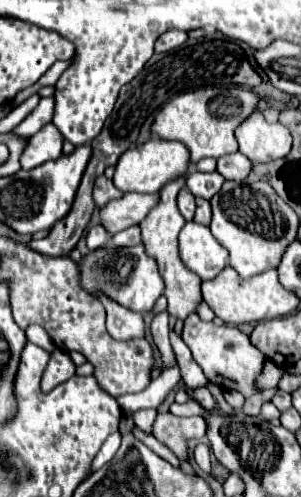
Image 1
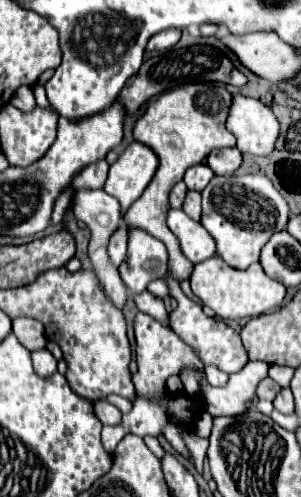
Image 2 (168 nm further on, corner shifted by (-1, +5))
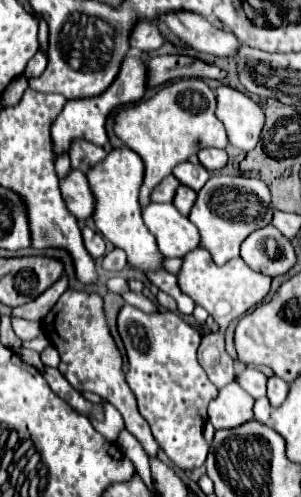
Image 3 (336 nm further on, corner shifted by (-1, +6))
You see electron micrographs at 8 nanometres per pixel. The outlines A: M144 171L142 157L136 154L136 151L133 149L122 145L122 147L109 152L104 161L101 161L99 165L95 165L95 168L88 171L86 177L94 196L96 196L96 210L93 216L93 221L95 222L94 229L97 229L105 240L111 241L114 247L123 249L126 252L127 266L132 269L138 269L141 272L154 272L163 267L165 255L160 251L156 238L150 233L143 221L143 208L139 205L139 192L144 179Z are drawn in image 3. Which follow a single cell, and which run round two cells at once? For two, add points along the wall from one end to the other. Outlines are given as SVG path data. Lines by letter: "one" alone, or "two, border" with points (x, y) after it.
A: one

